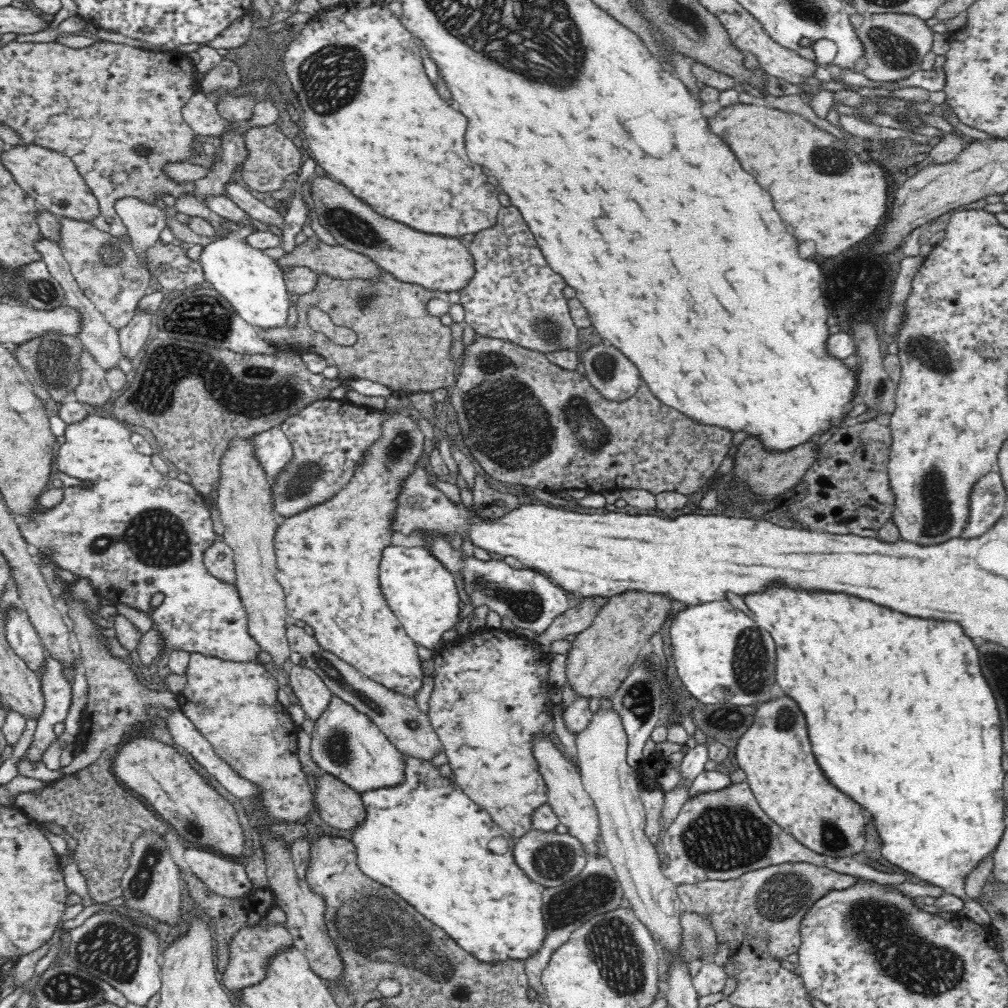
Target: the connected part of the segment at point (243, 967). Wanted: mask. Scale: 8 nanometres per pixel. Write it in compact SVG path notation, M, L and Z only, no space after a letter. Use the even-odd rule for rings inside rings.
M258 921L253 925L242 925L228 941L229 957L226 963L226 968L221 972L222 982L224 986L230 990L231 993L236 995L238 1000L243 998L243 990L251 988L256 984L266 981L269 976L271 968L270 962L276 954L282 954L286 952L288 948L294 946L294 941L288 927L284 924L278 924L278 922L270 922L270 924L264 924L264 922Z

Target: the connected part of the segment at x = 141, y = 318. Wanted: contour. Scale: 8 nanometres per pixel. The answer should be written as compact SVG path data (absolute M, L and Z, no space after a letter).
M135 312L134 318L124 328L117 331L121 353L126 360L136 360L140 350L144 348L148 334L150 334L150 321L152 315Z

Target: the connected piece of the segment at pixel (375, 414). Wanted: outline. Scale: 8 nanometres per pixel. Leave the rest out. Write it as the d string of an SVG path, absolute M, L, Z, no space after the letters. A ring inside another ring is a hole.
M328 398L313 402L296 416L287 418L280 428L291 442L292 456L280 473L269 478L272 505L279 520L332 501L364 465L364 458L382 438L384 422L389 417L385 410L356 405L346 398Z

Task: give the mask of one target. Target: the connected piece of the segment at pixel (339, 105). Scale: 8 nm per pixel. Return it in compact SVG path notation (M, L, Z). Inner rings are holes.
M342 1L338 8L322 10L307 24L299 27L298 36L290 42L283 62L285 71L288 72L288 76L294 84L294 90L298 94L298 100L302 104L302 110L304 110L304 134L317 166L322 168L327 176L338 180L337 182L344 185L365 205L373 208L381 217L400 222L400 224L406 224L410 228L418 230L418 232L440 235L441 237L458 238L464 236L464 234L475 235L482 230L497 225L496 216L498 216L498 210L500 210L498 192L488 182L488 176L482 172L482 166L476 166L474 162L470 162L470 158L464 150L464 134L466 134L466 128L468 128L468 118L462 112L454 110L446 100L440 98L436 86L426 76L426 70L422 66L424 64L422 54L420 54L420 48L418 48L416 40L412 38L408 28L390 8L387 8L381 2L362 8L357 6L354 1L348 3ZM324 40L340 40L342 44L322 46Z

